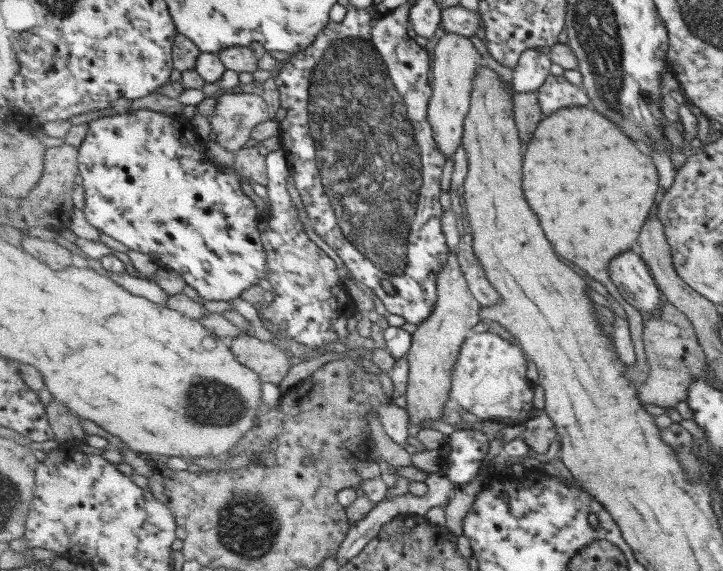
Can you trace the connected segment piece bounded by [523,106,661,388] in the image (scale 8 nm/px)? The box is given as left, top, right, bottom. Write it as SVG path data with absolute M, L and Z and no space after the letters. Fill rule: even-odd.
M581 106L575 108L563 108L545 118L535 132L535 138L531 140L527 148L525 158L525 184L523 190L527 194L527 202L531 202L531 208L539 214L543 228L547 230L547 238L551 238L551 244L555 250L566 260L576 265L589 277L605 287L607 293L613 297L623 308L630 340L633 345L636 363L625 367L625 377L639 388L643 387L650 379L651 366L647 358L643 343L644 316L633 306L627 303L613 283L610 277L611 260L623 252L633 248L633 242L639 240L639 234L646 226L649 212L653 210L653 204L657 200L660 186L660 172L651 154L643 154L637 148L627 134L619 130L611 120L603 118L603 114L595 110L587 110Z

